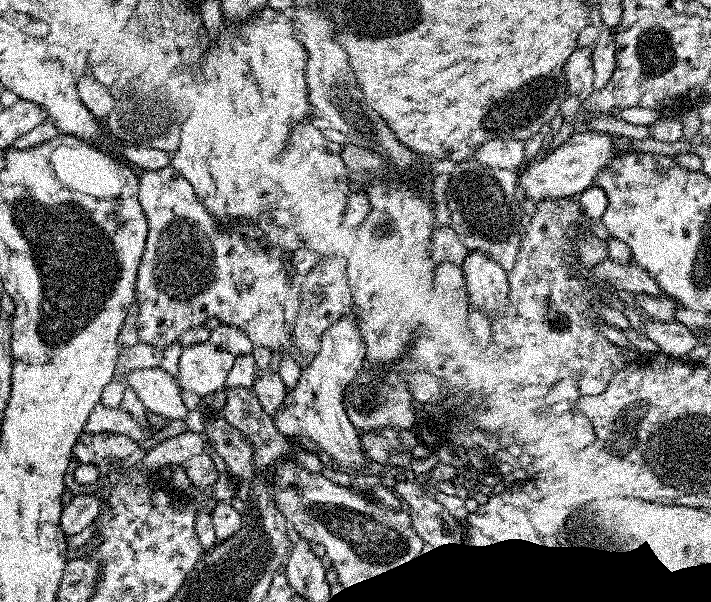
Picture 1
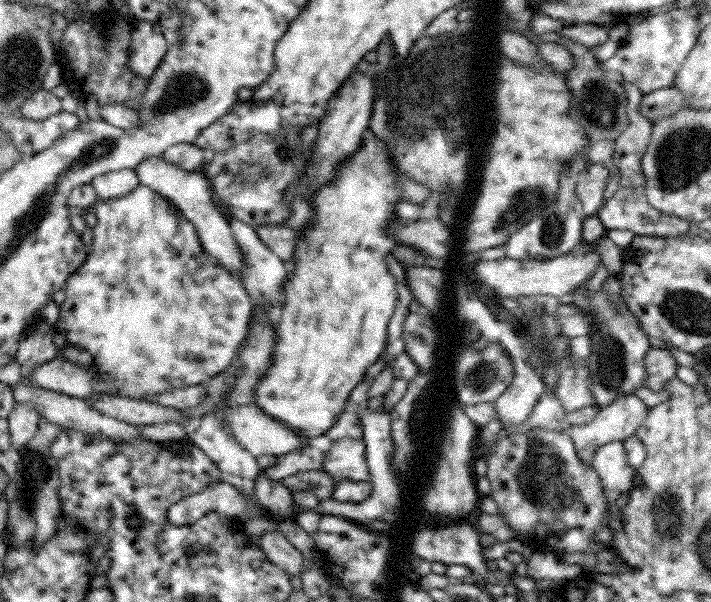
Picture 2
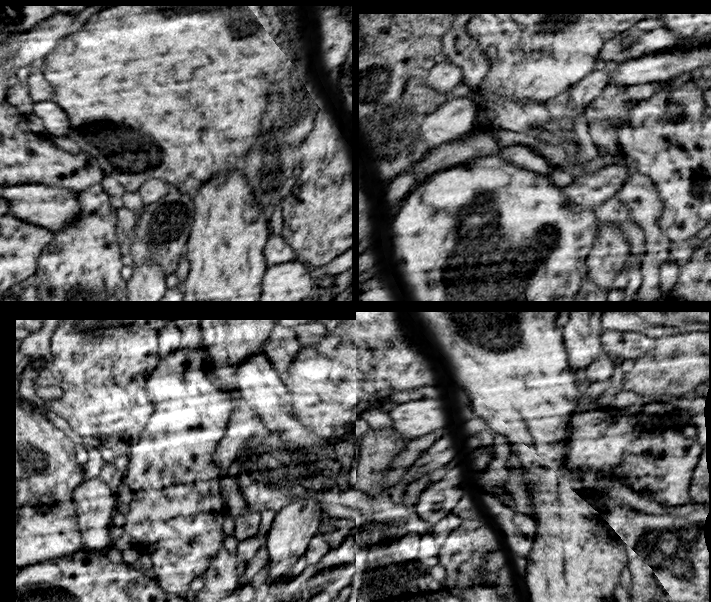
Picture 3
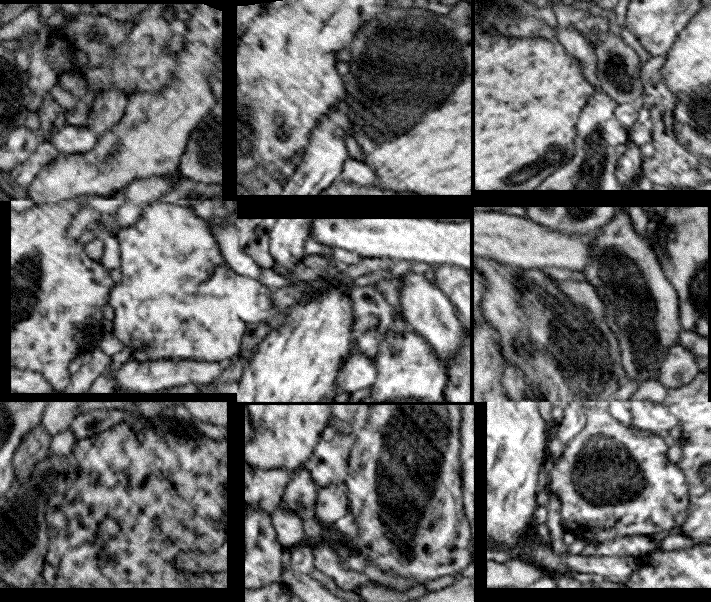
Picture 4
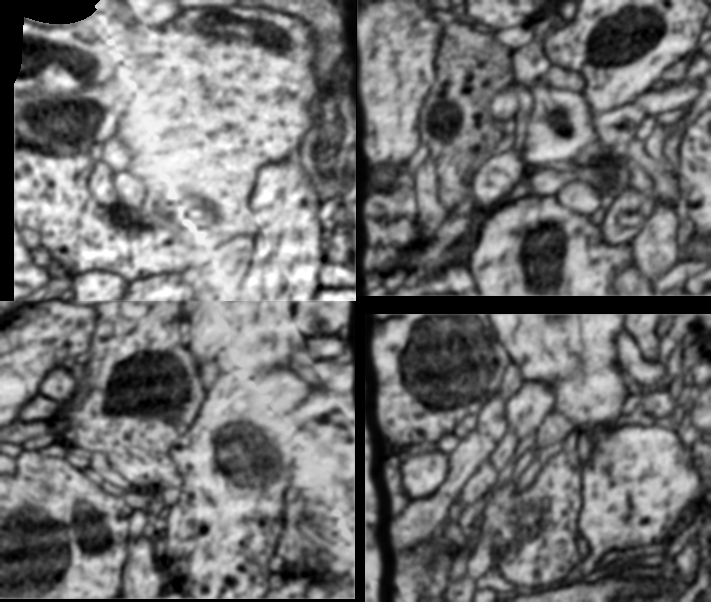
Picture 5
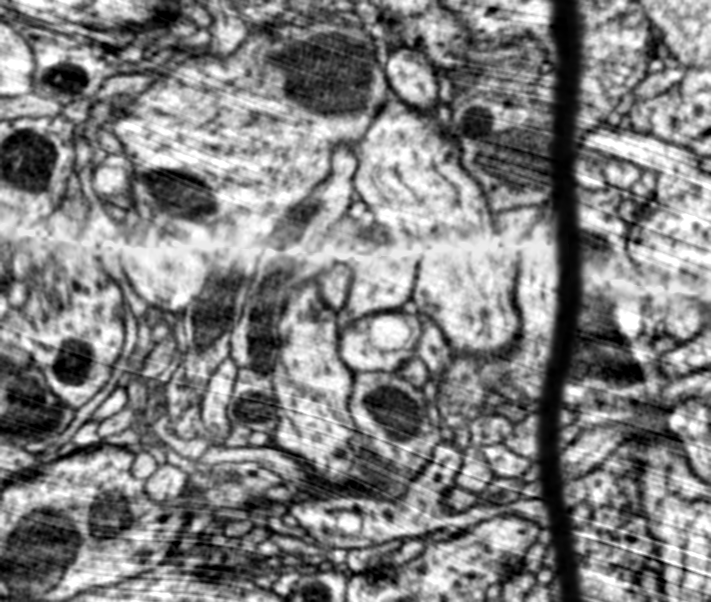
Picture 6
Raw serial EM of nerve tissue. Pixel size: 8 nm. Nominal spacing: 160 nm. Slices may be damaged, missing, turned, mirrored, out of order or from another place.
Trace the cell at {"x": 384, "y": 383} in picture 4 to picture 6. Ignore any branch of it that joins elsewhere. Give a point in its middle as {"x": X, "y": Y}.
{"x": 375, "y": 345}

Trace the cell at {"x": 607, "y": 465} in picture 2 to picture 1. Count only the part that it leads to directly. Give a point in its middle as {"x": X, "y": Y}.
{"x": 567, "y": 435}

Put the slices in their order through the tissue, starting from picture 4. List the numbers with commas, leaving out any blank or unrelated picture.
4, 2, 6, 1, 3, 5

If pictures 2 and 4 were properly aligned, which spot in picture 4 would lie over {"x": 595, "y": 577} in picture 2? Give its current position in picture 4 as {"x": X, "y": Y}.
{"x": 638, "y": 551}

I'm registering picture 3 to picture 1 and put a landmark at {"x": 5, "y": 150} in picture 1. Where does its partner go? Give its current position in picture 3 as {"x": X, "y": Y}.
{"x": 558, "y": 167}

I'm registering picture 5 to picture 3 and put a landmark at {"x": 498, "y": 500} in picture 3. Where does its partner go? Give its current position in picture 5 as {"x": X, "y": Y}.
{"x": 553, "y": 544}

